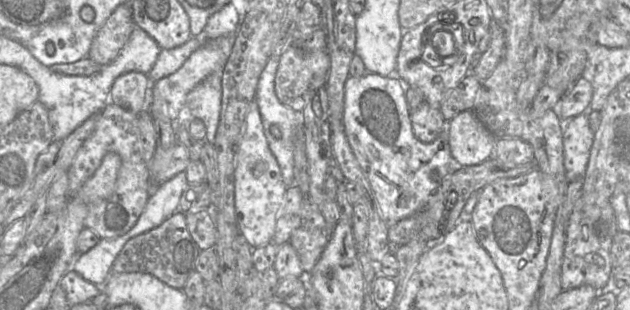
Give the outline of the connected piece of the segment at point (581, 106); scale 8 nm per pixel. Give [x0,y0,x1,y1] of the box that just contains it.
[557,77,593,122]

